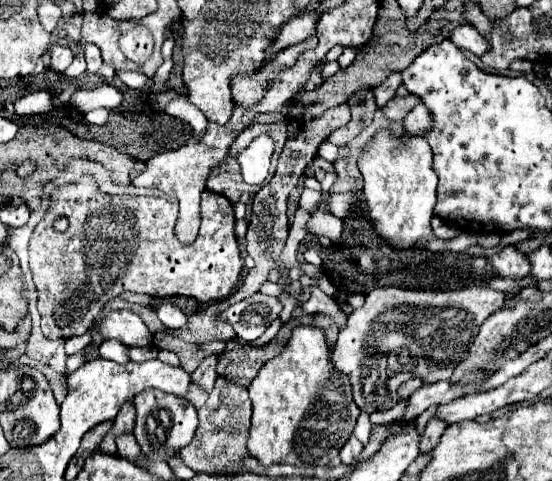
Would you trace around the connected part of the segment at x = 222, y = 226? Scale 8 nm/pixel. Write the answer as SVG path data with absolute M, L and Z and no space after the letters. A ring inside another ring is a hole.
M83 174L77 182L55 188L49 194L49 210L43 220L35 226L29 242L29 266L33 282L37 286L37 310L41 314L41 330L47 338L71 338L85 334L95 322L103 306L119 296L121 292L141 292L157 298L165 296L191 296L199 302L221 302L235 288L243 270L239 244L235 238L235 216L229 198L205 190L201 194L201 226L199 236L193 244L181 244L175 236L179 206L169 200L157 200L151 196L127 196L127 194L105 194L99 192L99 184L93 176ZM57 216L69 218L69 230L53 230Z

